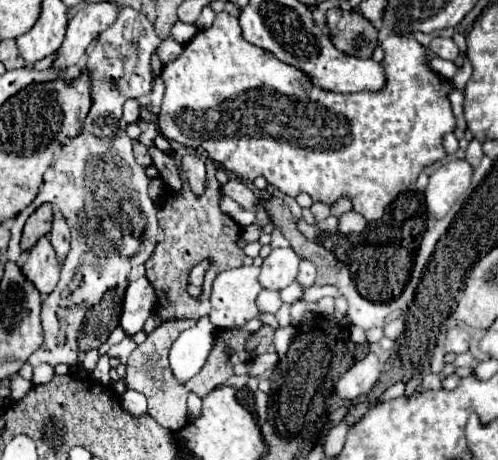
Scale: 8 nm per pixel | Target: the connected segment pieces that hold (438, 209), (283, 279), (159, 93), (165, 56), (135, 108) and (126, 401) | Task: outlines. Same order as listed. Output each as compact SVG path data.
M450 160L444 166L440 166L432 176L424 190L426 208L430 216L442 218L448 214L452 204L458 200L458 196L470 186L472 182L472 166L466 160Z
M274 248L262 264L260 284L266 290L284 290L298 276L298 254L292 248Z
M159 75L153 84L153 90L150 95L151 111L158 117L160 113L160 106L165 92L165 85L161 75Z
M166 38L166 40L160 44L160 48L158 48L158 58L160 58L162 64L166 66L166 64L170 64L172 60L176 60L176 58L180 56L180 52L182 52L182 44L174 42L172 38Z
M128 100L128 104L124 104L124 120L128 124L140 122L140 102L138 100Z
M126 390L122 396L120 396L120 404L122 408L132 414L132 416L144 416L148 412L148 404L146 404L146 396L140 394L140 392L134 392L134 390Z

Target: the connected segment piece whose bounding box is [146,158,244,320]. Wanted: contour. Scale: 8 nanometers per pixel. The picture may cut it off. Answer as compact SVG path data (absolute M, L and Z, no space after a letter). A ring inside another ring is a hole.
M206 158L206 190L202 196L194 196L188 182L184 180L184 188L180 194L172 194L172 200L164 202L162 208L158 210L158 224L164 232L164 240L156 246L154 254L148 258L146 262L146 278L150 280L150 284L154 286L156 290L156 296L158 296L158 316L162 320L172 320L172 318L202 318L202 316L208 316L210 314L210 288L212 288L212 282L214 278L224 272L224 270L230 270L230 268L238 268L242 266L242 260L244 260L244 252L236 246L236 240L240 238L240 226L220 210L218 206L218 182L214 178L214 172L216 172L216 164ZM204 258L210 260L210 268L204 276L204 286L202 286L202 294L200 298L194 298L188 294L188 274L190 270L202 262Z

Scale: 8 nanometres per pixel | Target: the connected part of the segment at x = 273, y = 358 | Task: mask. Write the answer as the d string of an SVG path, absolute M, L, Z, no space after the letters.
M262 354L262 356L256 356L256 360L250 364L250 370L248 374L250 376L262 376L270 366L274 366L278 362L278 356L276 354Z

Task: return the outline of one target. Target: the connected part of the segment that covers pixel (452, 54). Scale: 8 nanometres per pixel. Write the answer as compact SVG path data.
M440 36L430 42L430 50L444 60L456 60L456 56L460 54L460 50L452 38L440 38Z

